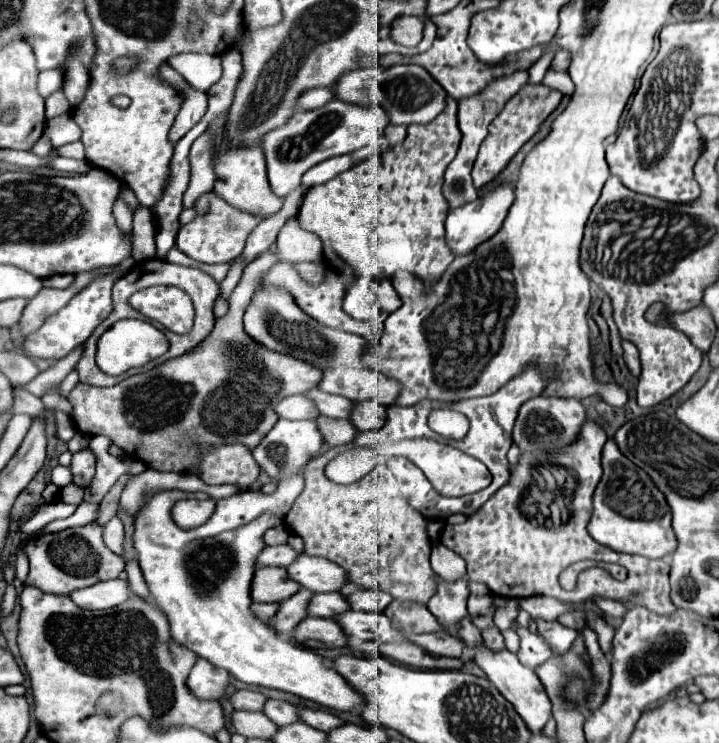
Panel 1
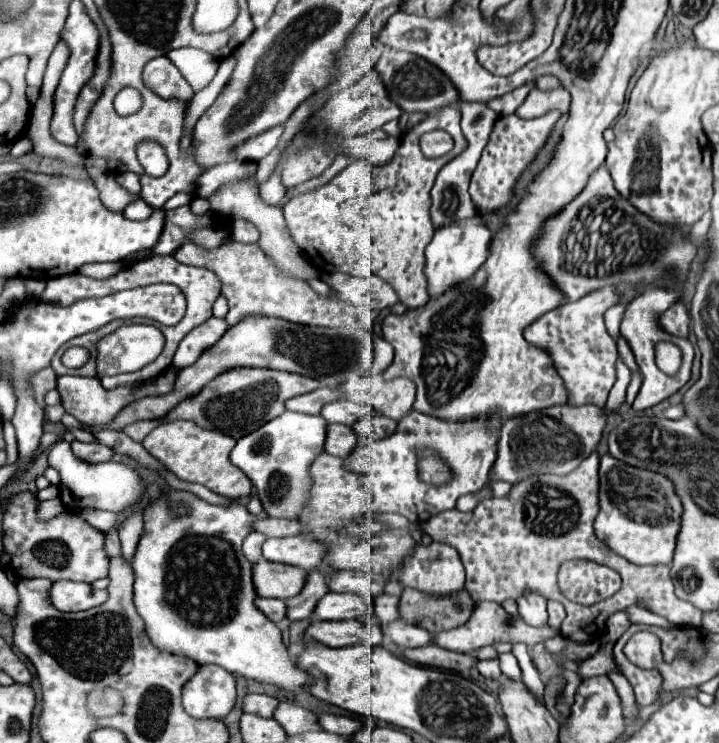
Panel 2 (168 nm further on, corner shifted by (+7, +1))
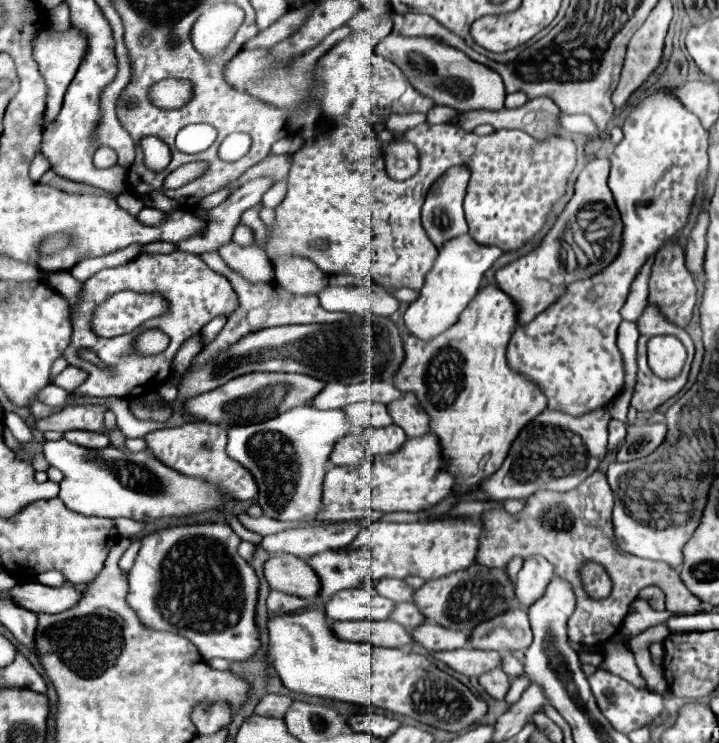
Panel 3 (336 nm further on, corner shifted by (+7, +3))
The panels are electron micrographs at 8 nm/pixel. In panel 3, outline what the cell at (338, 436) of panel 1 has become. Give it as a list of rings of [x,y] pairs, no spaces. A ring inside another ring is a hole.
[[[350,433],[346,437],[340,437],[340,441],[336,441],[330,461],[334,465],[360,465],[364,455],[366,455],[366,451],[362,447],[360,437]]]

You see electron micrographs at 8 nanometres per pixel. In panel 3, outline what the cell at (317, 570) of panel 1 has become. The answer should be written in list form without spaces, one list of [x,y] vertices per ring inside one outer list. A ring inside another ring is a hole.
[[[380,579],[380,583],[376,583],[376,591],[380,595],[384,595],[386,599],[392,599],[394,603],[400,601],[412,601],[412,587],[408,587],[404,581],[400,579]]]

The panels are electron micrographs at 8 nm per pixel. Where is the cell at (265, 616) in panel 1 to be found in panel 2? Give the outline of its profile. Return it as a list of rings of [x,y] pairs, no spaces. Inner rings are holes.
[[[256,599],[258,609],[274,623],[282,621],[286,617],[286,603],[282,599]]]

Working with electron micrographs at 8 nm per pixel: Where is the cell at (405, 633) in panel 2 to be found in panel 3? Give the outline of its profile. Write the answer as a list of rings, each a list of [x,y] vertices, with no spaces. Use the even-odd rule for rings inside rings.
[[[424,621],[418,625],[412,633],[412,639],[420,643],[428,651],[448,651],[448,649],[460,649],[466,647],[468,635],[462,631],[452,631],[446,627],[440,627],[436,623]]]

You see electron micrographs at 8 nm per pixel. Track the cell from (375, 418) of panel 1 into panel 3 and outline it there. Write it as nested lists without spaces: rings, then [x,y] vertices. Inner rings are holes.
[[[388,425],[384,429],[368,427],[366,441],[368,441],[370,455],[386,455],[386,453],[394,453],[402,447],[402,443],[406,441],[406,433],[398,425]]]

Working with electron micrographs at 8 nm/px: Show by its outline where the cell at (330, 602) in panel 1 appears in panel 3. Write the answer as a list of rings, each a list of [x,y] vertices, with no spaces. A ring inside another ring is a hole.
[[[372,585],[344,589],[332,595],[324,607],[330,621],[348,621],[348,619],[386,619],[392,611],[394,601],[380,597]]]

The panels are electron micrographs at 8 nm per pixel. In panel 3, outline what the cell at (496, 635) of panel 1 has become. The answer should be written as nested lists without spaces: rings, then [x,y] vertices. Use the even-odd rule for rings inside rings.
[[[492,669],[486,675],[482,675],[478,681],[488,691],[488,695],[494,697],[494,699],[504,699],[508,689],[510,689],[508,675],[502,669]]]

